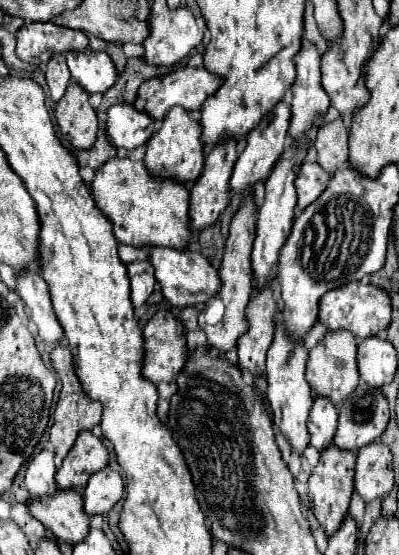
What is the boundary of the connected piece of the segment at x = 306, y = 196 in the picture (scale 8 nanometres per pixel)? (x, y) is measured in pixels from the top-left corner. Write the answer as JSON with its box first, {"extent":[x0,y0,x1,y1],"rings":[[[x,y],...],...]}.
{"extent":[296,161,330,211],"rings":[[[304,161],[298,177],[296,177],[296,189],[298,189],[298,205],[296,211],[304,211],[312,201],[320,197],[320,193],[326,189],[330,175],[318,165],[318,163],[308,163]]]}

